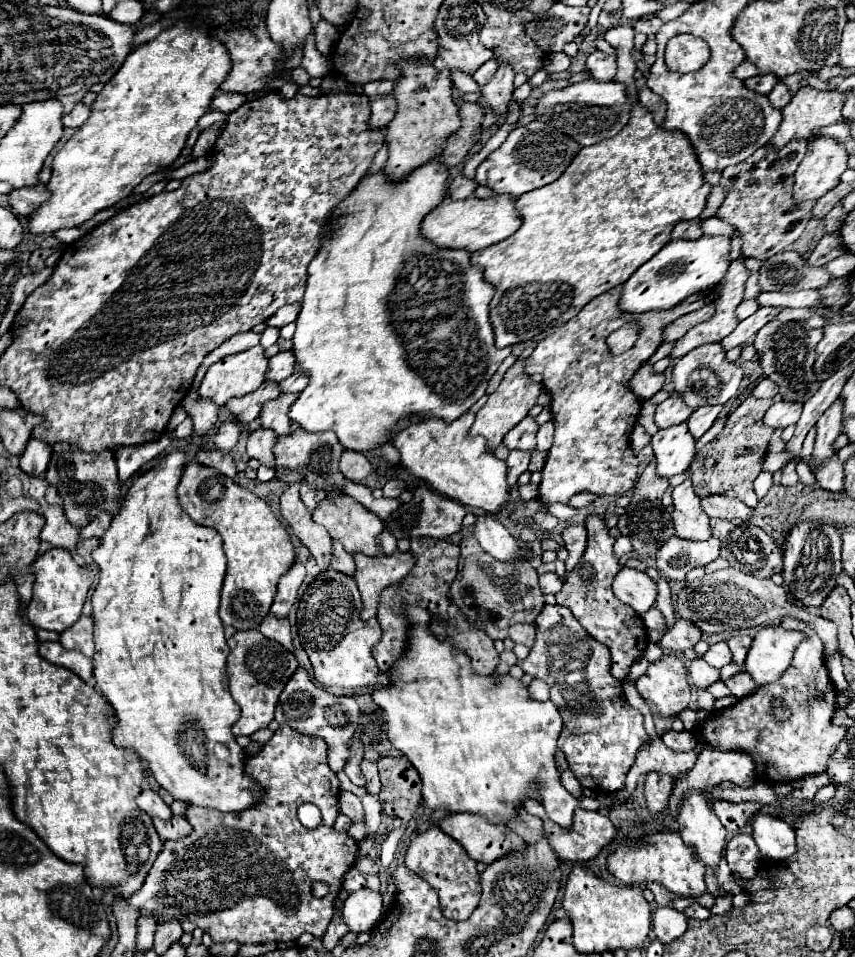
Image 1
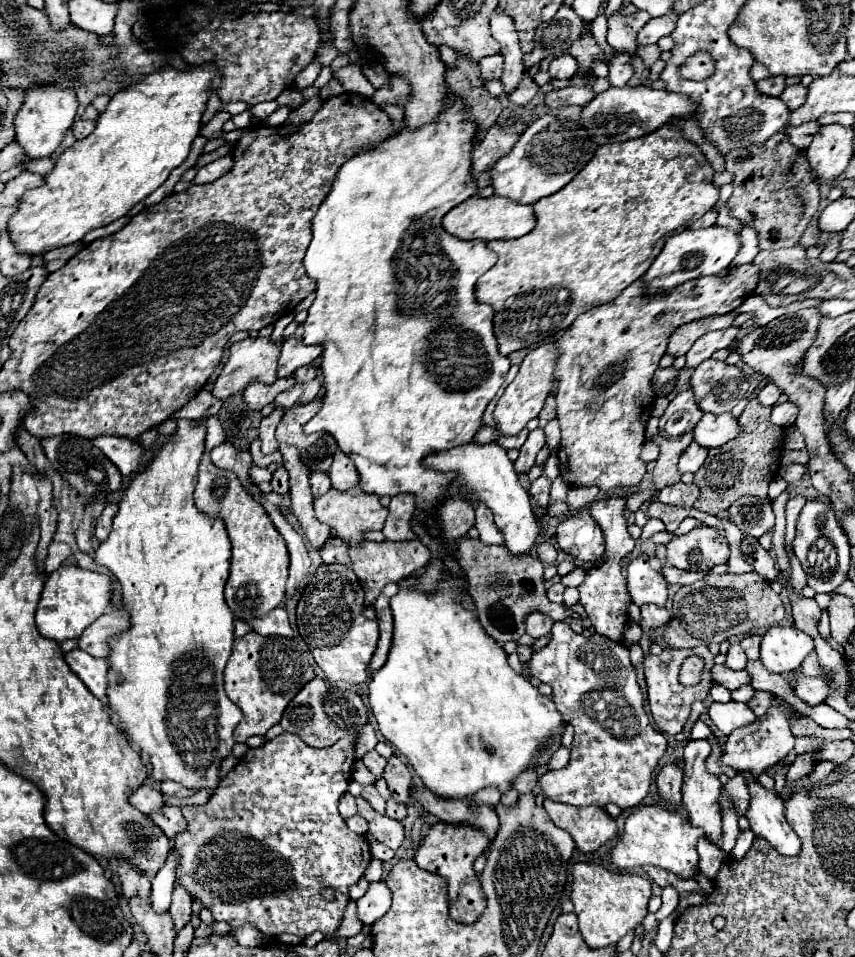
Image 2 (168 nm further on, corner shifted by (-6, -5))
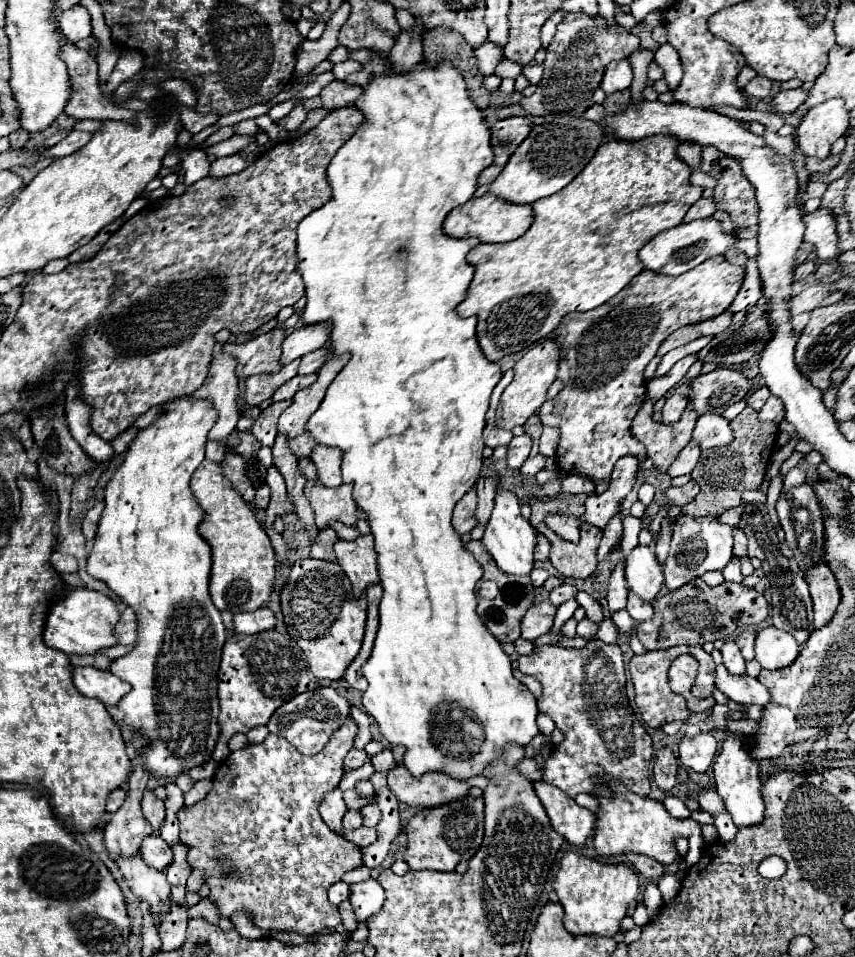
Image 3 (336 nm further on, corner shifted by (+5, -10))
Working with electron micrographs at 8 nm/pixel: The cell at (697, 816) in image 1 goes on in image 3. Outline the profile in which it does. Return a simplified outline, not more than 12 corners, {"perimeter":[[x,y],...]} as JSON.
{"perimeter":[[711,733],[683,737],[679,765],[707,771],[715,761],[717,741]]}

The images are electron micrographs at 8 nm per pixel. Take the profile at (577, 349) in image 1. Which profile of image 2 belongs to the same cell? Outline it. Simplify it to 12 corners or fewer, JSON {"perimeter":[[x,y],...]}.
{"perimeter":[[754,264],[632,282],[556,346],[560,474],[626,492],[670,334],[736,310]]}

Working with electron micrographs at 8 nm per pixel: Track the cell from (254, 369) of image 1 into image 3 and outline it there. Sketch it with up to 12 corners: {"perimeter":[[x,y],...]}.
{"perimeter":[[283,329],[225,343],[237,377],[279,373]]}

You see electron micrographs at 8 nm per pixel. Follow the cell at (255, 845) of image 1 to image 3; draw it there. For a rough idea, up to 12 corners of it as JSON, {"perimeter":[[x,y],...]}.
{"perimeter":[[357,725],[303,757],[269,733],[177,813],[221,919],[337,929],[363,865],[321,799]]}

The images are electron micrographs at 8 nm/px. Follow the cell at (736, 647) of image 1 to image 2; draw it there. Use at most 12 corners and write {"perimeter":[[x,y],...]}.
{"perimeter":[[750,634],[740,642],[748,660],[760,658],[758,634]]}

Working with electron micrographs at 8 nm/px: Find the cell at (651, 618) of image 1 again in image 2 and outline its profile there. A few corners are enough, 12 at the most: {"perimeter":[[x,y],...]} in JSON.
{"perimeter":[[652,606],[640,608],[644,653],[650,649],[649,630],[666,626],[670,612]]}

